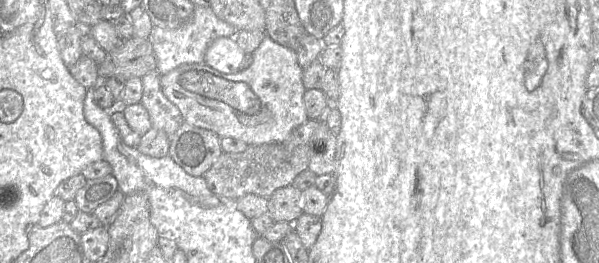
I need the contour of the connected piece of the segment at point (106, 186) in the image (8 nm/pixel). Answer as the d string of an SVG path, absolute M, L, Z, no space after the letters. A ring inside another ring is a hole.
M110 174L105 177L87 180L85 186L78 191L75 202L84 213L93 213L101 204L110 200L118 190L116 178Z

